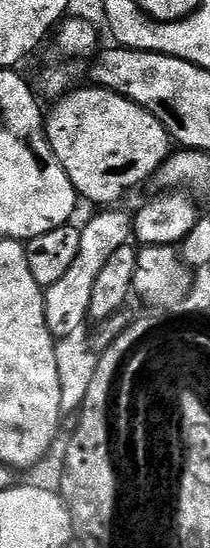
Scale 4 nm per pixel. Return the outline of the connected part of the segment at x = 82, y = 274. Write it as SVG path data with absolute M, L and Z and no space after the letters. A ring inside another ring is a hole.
M106 208L87 226L81 227L80 248L76 252L76 260L72 260L72 268L56 280L56 284L45 287L46 296L46 327L54 334L55 339L62 340L77 335L82 330L82 321L88 318L89 305L92 301L92 288L96 278L110 256L132 238L132 218L129 213L121 214L118 208Z

